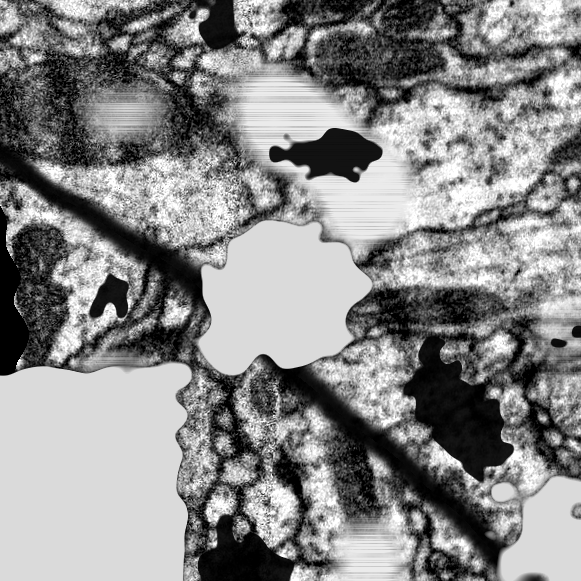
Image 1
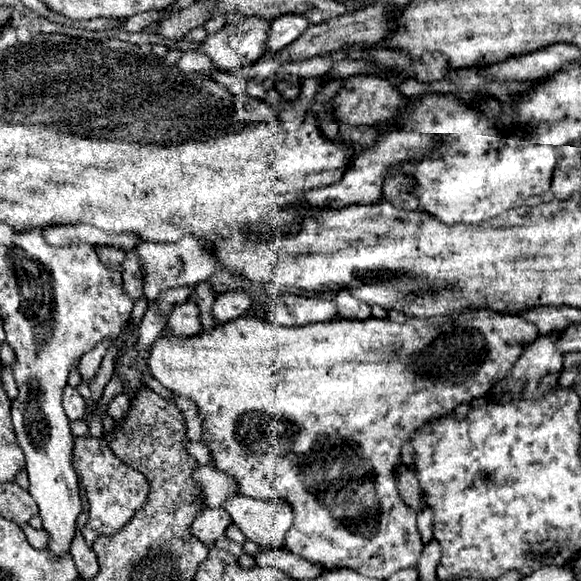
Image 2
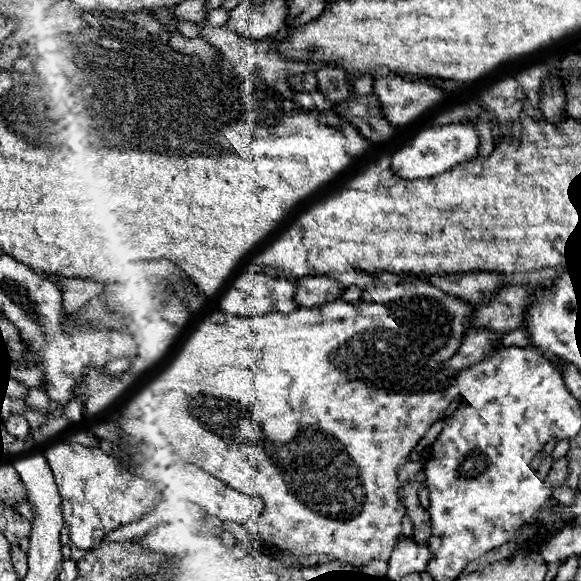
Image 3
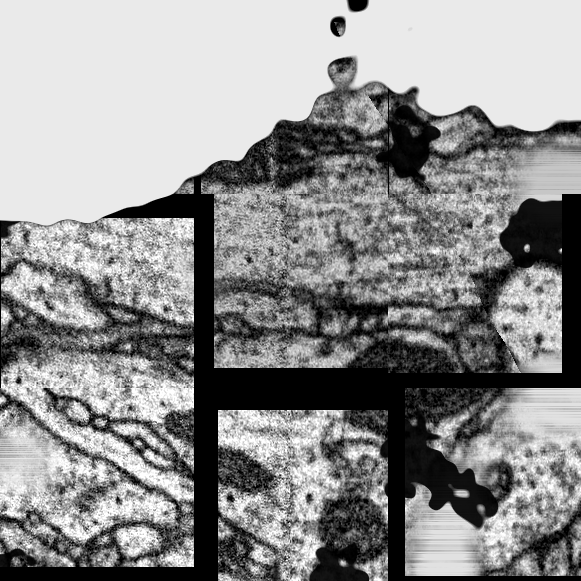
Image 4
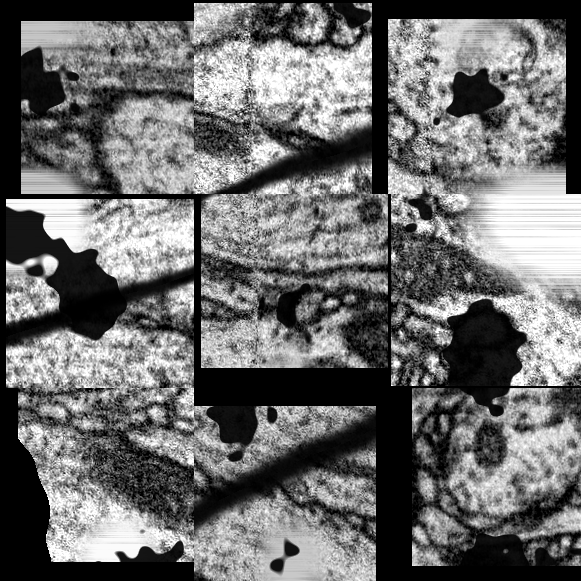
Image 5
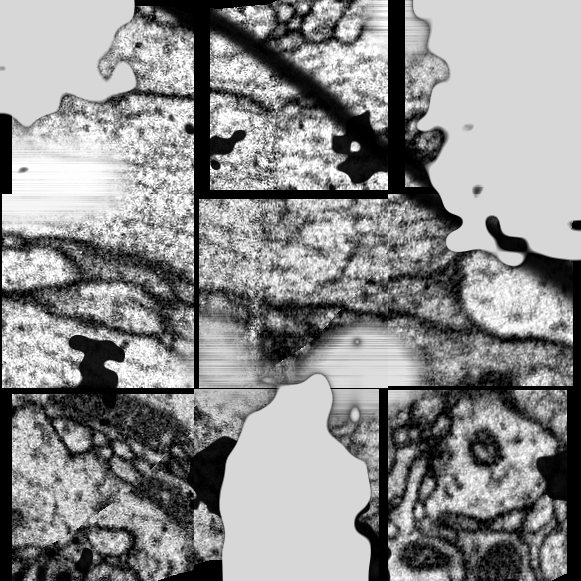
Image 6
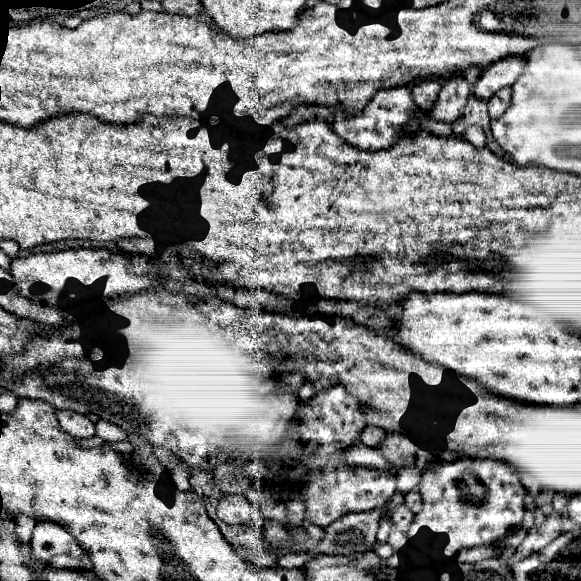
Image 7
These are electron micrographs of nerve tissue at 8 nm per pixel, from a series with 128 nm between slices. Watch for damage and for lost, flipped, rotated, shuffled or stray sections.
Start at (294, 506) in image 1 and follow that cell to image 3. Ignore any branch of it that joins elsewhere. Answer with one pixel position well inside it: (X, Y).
(229, 505)

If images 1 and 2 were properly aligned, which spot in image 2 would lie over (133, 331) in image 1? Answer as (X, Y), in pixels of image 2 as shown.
(134, 355)

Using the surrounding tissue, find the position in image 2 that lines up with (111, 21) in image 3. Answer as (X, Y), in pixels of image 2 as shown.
(104, 36)

